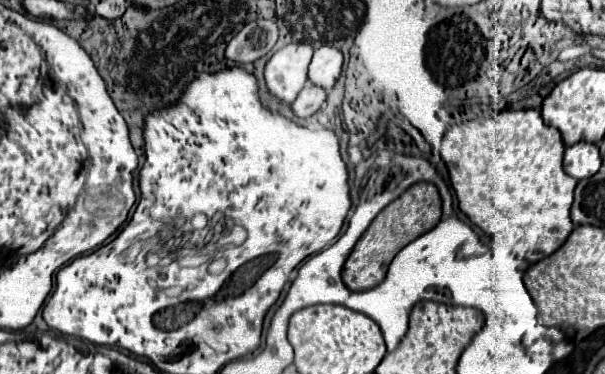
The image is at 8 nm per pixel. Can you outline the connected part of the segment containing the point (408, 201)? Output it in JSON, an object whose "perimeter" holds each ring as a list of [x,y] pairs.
{"perimeter":[[[419,182],[405,190],[397,200],[393,200],[365,230],[365,234],[355,244],[351,256],[343,266],[343,282],[349,290],[369,290],[383,282],[389,262],[395,254],[405,248],[415,238],[433,230],[441,220],[441,196],[435,184]]]}

